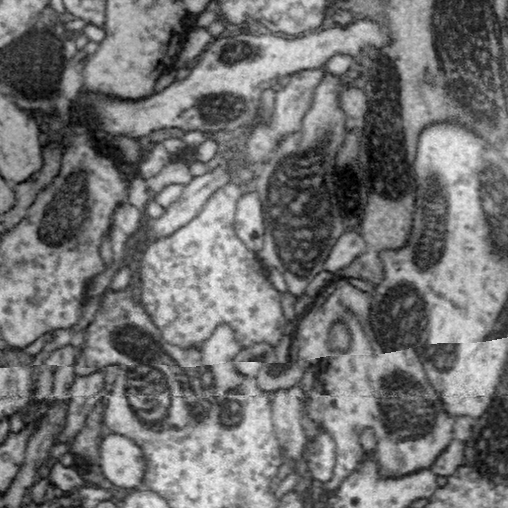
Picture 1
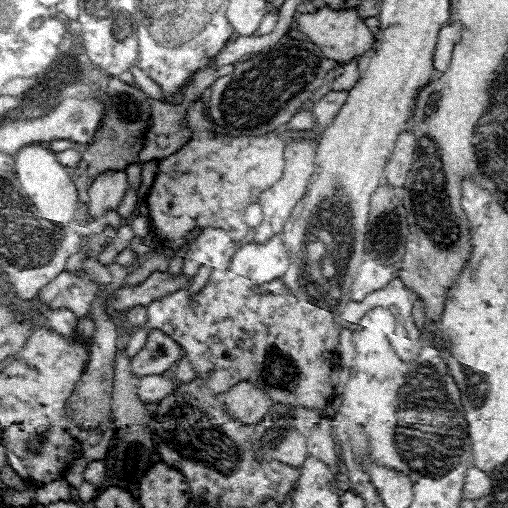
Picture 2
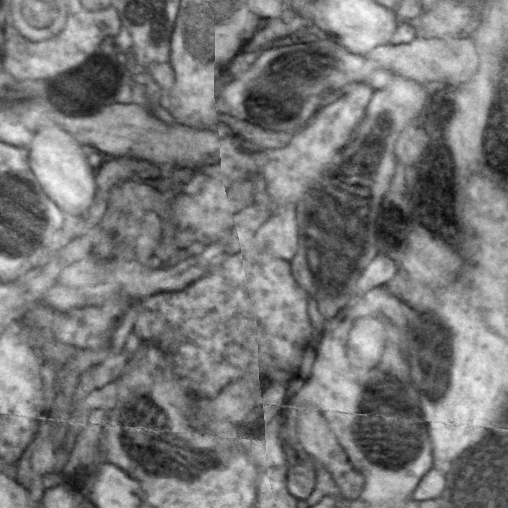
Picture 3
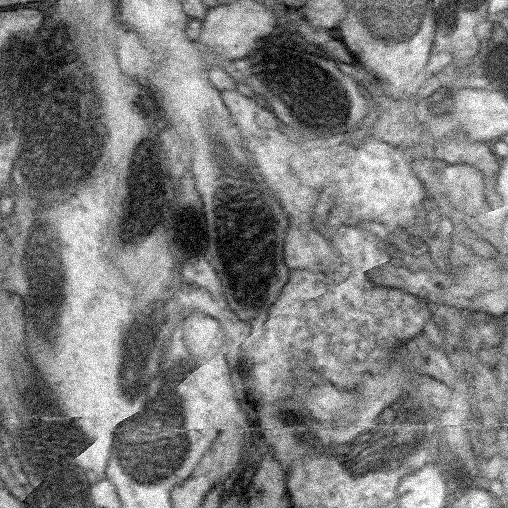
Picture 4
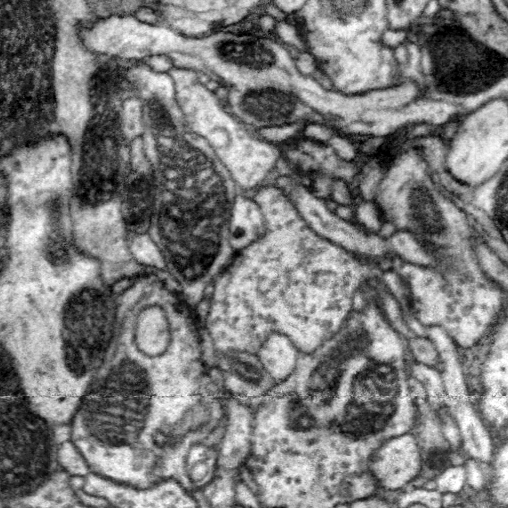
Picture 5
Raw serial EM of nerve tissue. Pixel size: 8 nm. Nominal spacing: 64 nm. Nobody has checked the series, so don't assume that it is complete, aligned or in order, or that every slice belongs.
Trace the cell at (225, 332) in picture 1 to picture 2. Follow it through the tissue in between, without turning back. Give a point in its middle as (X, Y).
(248, 406)

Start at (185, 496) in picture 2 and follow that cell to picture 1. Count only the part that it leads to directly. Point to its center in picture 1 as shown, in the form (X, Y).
(124, 463)

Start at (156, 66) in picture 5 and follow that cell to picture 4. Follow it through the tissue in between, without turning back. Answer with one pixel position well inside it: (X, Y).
(221, 81)

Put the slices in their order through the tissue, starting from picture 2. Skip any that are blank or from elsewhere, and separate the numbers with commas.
2, 4, 3, 5, 1

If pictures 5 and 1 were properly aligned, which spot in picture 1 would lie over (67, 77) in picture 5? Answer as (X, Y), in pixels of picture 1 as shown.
(424, 77)

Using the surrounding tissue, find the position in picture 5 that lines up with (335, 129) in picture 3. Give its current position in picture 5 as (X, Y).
(203, 115)

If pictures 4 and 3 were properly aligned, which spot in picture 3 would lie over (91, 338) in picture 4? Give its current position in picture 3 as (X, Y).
(481, 347)

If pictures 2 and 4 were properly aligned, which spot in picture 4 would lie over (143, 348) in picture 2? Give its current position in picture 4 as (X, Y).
(436, 349)

